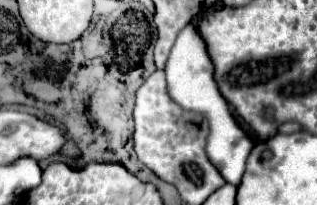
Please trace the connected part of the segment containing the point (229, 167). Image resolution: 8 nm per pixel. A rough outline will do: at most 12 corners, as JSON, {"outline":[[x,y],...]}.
{"outline":[[196,25],[166,63],[168,95],[208,119],[206,155],[238,185],[254,141],[212,77]]}

